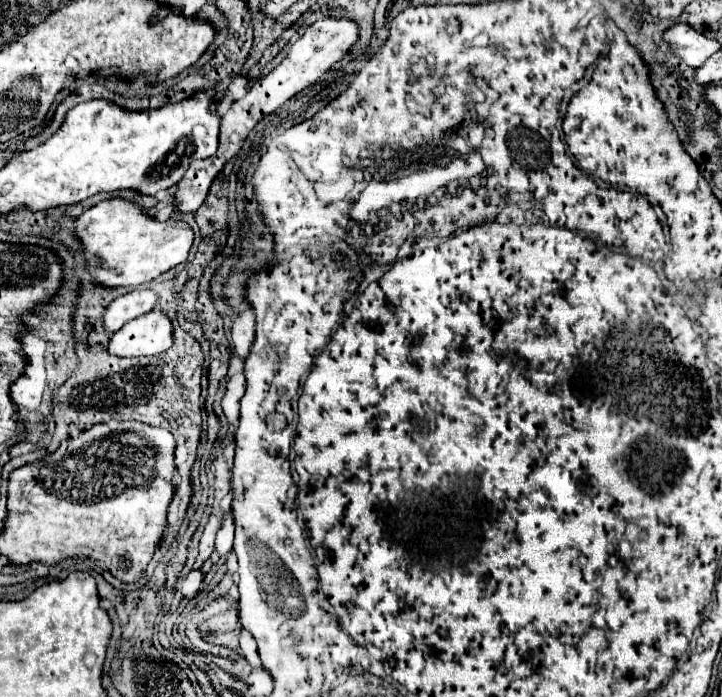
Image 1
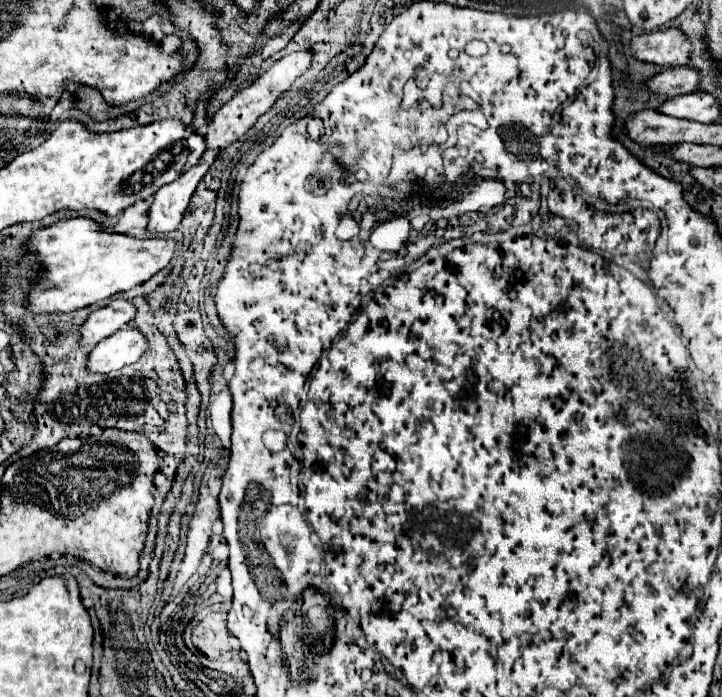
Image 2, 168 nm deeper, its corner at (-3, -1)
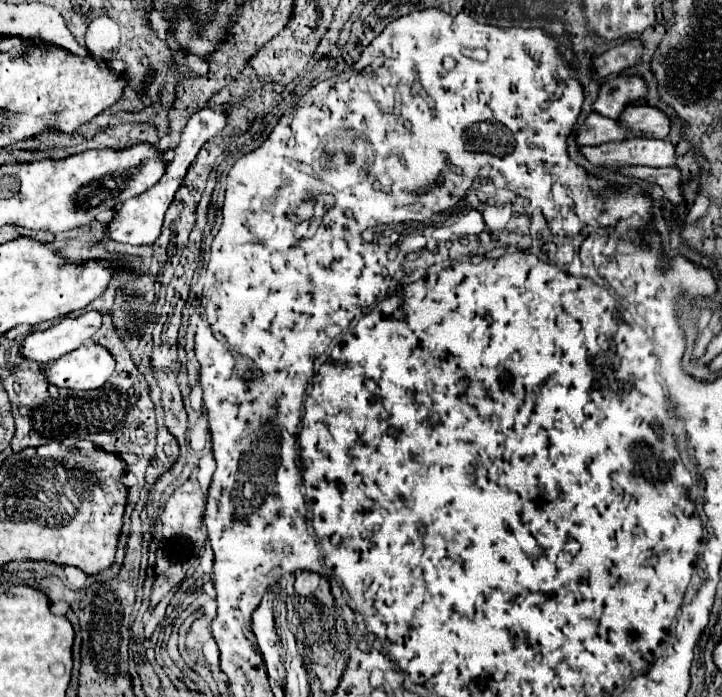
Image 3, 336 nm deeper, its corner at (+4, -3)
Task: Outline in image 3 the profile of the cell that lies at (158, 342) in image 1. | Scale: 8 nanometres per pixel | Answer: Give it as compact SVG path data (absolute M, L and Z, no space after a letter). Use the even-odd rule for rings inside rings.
M89 340L81 348L61 356L61 360L49 362L47 378L51 384L73 388L73 390L93 390L103 386L115 370L113 354Z

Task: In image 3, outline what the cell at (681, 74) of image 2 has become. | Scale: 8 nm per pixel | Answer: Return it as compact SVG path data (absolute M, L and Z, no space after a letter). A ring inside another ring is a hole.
M613 76L601 86L593 110L607 118L619 118L627 104L645 98L647 92L649 88L641 76Z

